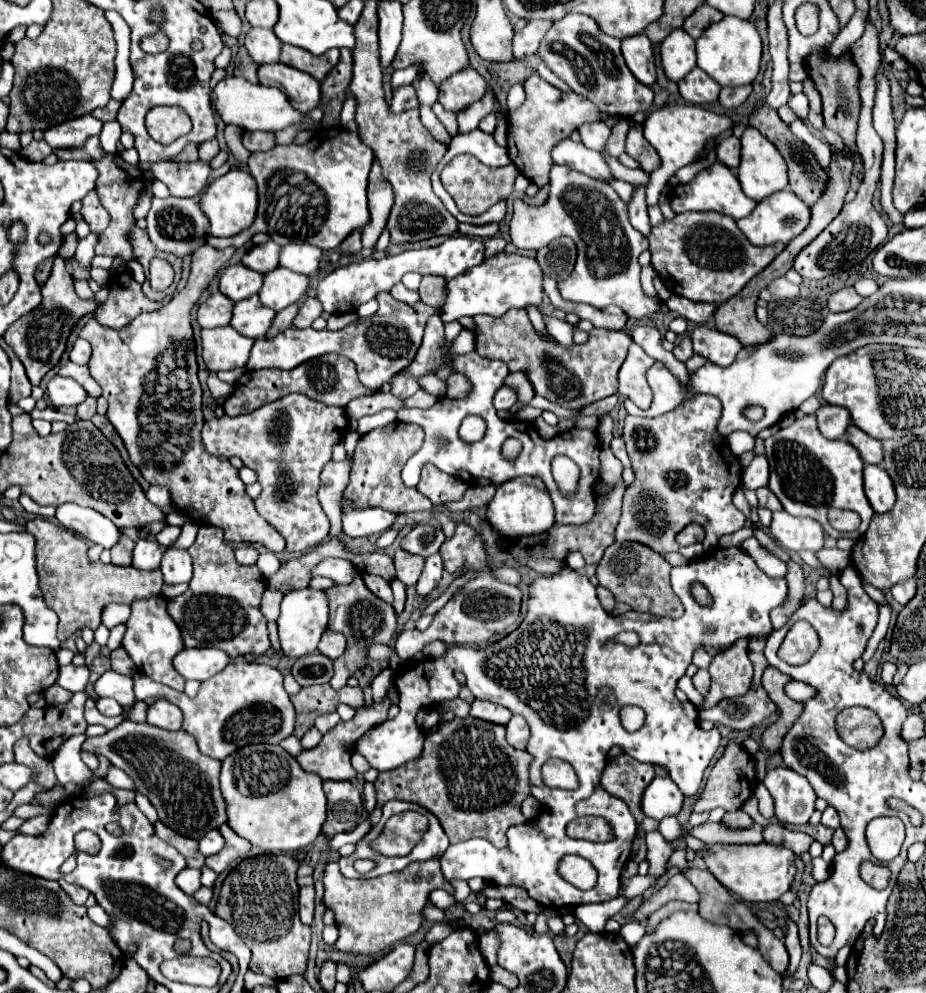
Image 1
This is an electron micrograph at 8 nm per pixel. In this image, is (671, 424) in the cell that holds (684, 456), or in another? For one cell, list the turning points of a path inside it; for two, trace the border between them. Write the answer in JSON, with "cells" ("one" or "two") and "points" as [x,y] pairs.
{"cells":"one","points":[[681,440]]}

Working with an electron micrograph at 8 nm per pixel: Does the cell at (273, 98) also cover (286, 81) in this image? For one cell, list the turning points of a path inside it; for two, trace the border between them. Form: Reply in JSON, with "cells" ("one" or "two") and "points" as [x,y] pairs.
{"cells":"two","points":[[259,83],[262,86],[279,88],[286,95],[289,103],[297,111],[303,112],[305,115]]}

